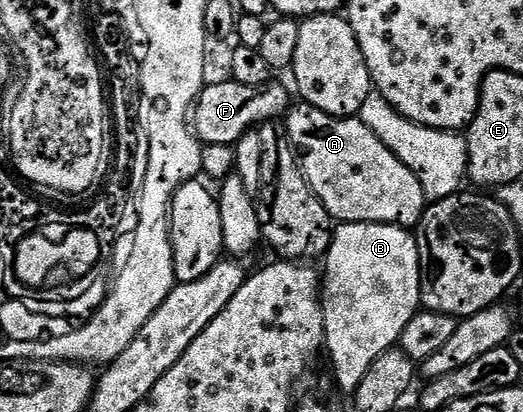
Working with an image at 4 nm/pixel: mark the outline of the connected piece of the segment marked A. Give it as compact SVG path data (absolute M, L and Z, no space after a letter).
M300 103L298 107L292 107L286 113L287 133L309 186L317 198L321 198L332 221L345 224L395 224L398 228L414 229L423 219L423 209L429 203L417 174L409 170L405 162L398 160L387 149L385 142L381 142L381 138L377 138L377 134L373 134L373 130L369 130L362 120L330 116L305 103Z

